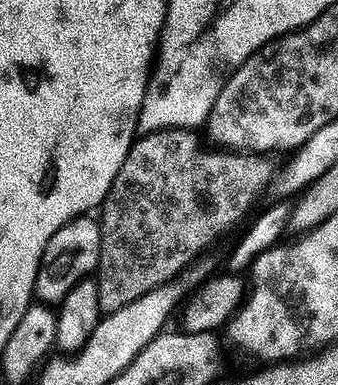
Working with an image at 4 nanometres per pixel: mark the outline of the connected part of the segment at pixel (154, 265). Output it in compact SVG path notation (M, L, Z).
M159 130L134 141L124 168L99 210L102 315L119 312L127 304L175 281L204 255L204 250L227 237L260 204L265 193L270 193L275 181L272 157L210 148L199 135L192 130Z

